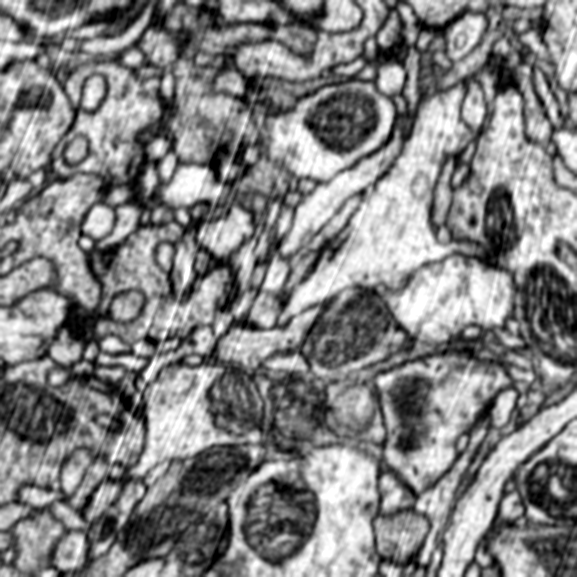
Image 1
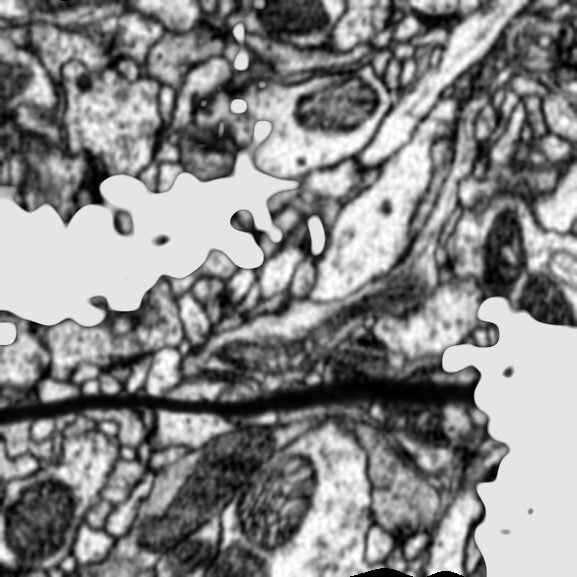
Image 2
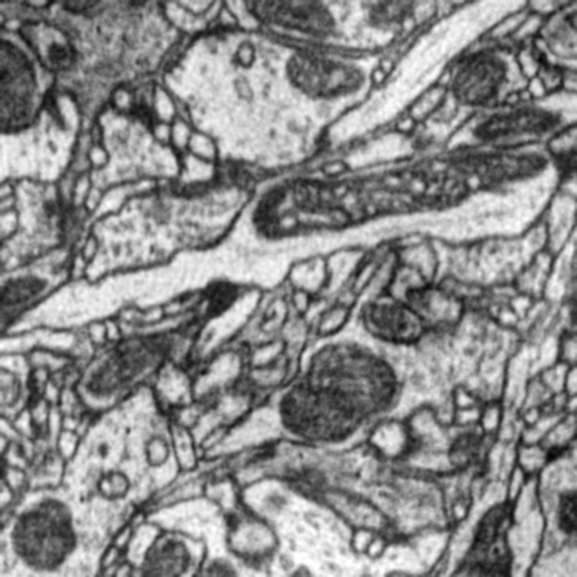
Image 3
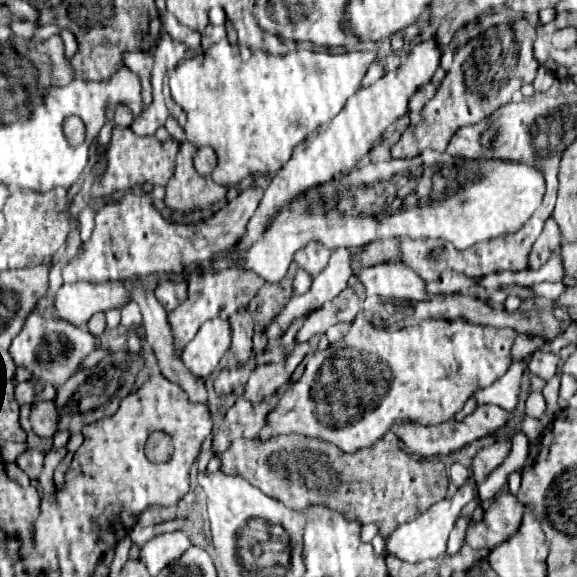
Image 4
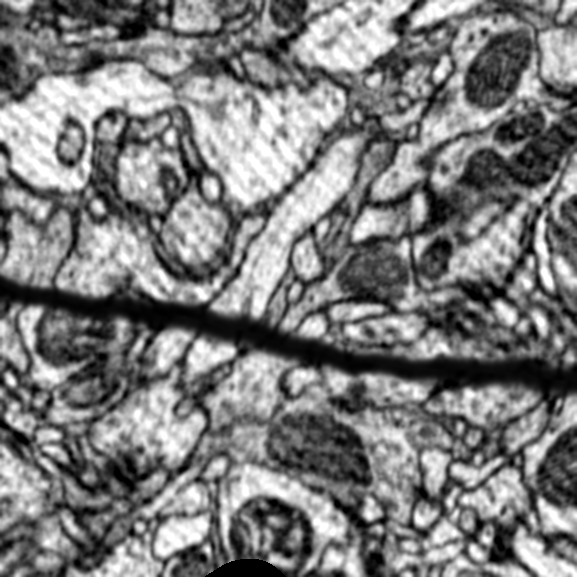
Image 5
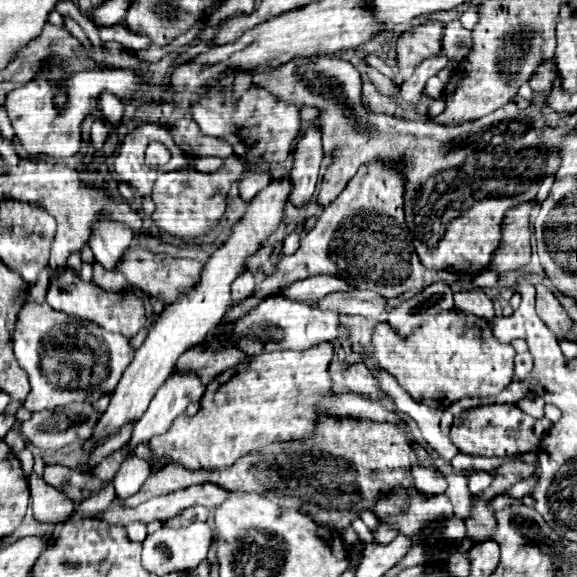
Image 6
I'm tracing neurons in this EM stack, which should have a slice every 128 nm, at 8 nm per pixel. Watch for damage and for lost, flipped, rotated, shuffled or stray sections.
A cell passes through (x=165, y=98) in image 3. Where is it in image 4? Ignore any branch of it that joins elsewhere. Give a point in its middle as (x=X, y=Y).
(x=176, y=131)

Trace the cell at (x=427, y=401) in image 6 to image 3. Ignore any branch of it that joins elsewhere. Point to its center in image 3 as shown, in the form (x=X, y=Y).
(x=321, y=407)

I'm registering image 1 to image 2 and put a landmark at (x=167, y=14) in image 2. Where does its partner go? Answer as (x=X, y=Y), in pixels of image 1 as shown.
(x=173, y=6)

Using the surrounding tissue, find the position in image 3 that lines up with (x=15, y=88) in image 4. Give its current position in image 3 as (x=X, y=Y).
(x=9, y=79)

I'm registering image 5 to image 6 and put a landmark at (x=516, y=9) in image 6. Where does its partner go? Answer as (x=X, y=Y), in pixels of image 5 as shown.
(x=508, y=17)

